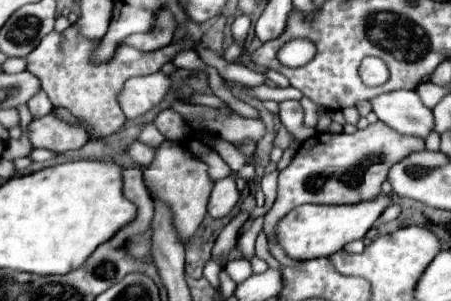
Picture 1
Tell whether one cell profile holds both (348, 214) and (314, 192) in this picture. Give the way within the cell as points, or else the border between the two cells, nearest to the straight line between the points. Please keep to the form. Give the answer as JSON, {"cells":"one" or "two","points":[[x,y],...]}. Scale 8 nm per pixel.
{"cells":"two","points":[[284,218],[293,209],[304,204],[357,204],[361,201],[375,199],[376,196],[381,194]]}

